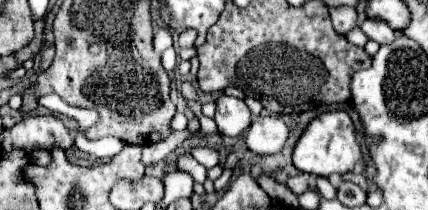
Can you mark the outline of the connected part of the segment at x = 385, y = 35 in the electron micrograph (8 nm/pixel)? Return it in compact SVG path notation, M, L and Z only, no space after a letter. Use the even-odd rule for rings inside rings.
M366 18L364 24L360 26L360 30L370 38L370 40L376 40L378 44L390 44L394 40L394 30L380 22L380 20L372 20L372 18Z

